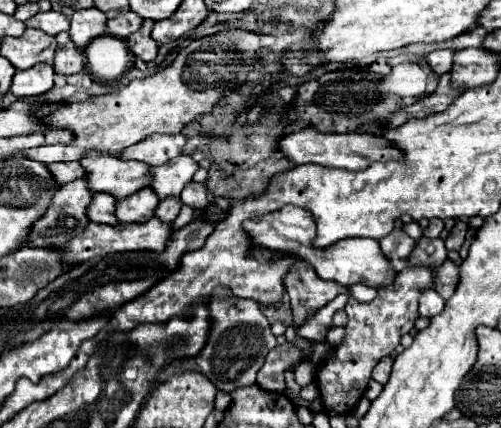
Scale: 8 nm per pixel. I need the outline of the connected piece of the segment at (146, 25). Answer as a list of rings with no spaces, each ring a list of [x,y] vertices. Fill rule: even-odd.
[[[144,20],[142,26],[140,26],[140,30],[136,30],[134,34],[130,34],[130,38],[126,38],[128,48],[130,48],[136,56],[140,56],[144,62],[152,62],[152,60],[156,58],[156,54],[158,54],[158,44],[156,44],[154,38],[150,36],[152,26],[154,26],[154,22],[146,22],[146,20]]]

